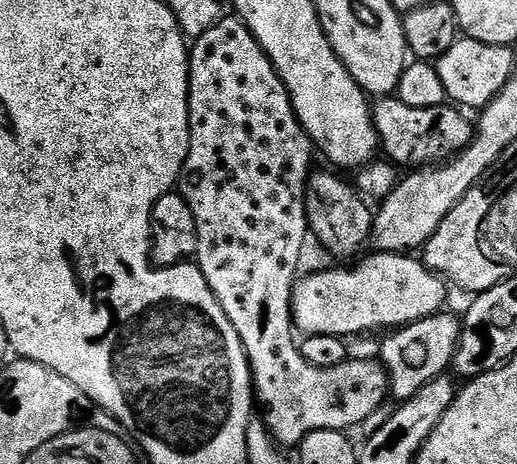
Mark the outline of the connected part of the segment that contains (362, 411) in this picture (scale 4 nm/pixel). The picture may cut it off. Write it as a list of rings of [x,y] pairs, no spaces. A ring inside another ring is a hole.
[[[223,17],[219,19],[208,33],[193,40],[190,47],[190,144],[188,145],[188,157],[182,166],[182,172],[176,184],[177,194],[188,201],[188,209],[192,209],[192,217],[196,217],[196,233],[198,234],[198,253],[196,266],[204,273],[216,301],[220,301],[220,309],[224,309],[228,321],[232,321],[232,329],[240,337],[244,345],[244,353],[250,362],[250,381],[254,384],[254,394],[257,406],[263,411],[264,422],[271,435],[283,448],[297,448],[308,437],[308,433],[317,431],[340,431],[349,432],[349,427],[361,428],[366,418],[371,417],[387,402],[390,395],[390,378],[381,362],[370,359],[353,359],[347,357],[342,363],[331,367],[317,367],[310,364],[299,351],[296,339],[290,336],[293,330],[293,311],[291,309],[291,297],[294,295],[294,285],[297,283],[299,273],[298,262],[302,259],[302,250],[308,240],[308,228],[306,226],[306,182],[312,174],[310,167],[310,151],[312,144],[310,136],[302,127],[302,122],[296,117],[294,106],[290,100],[290,94],[286,83],[278,75],[274,68],[274,62],[264,53],[260,41],[256,41],[254,34],[246,28],[245,23],[237,17]]]

